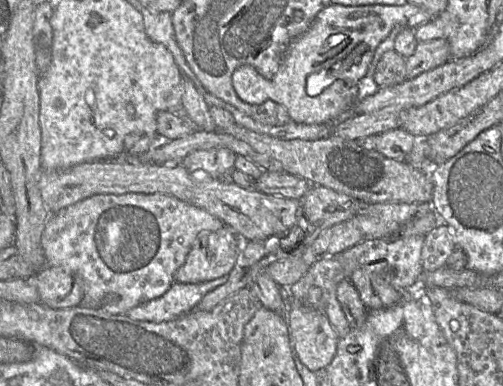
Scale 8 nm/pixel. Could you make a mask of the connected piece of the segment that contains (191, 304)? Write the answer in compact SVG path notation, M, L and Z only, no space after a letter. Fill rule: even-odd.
M226 276L203 283L175 282L161 297L138 305L127 316L155 323L174 320L193 311L208 292L226 282Z

